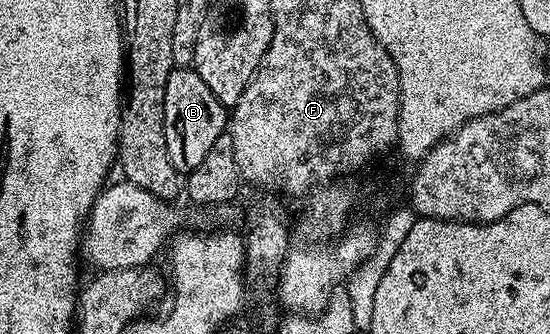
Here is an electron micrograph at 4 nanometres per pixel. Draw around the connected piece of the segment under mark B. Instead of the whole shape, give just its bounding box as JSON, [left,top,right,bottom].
[164,67,227,172]

